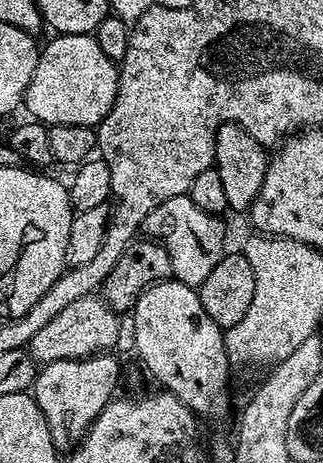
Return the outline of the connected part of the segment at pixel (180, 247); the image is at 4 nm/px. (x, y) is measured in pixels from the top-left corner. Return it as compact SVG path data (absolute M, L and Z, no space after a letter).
M185 195L161 202L161 206L157 206L157 210L145 218L142 231L156 244L169 250L172 277L188 284L190 288L198 289L225 254L226 248L223 247L227 244L227 232L219 220L222 219L216 213L203 212L194 204L190 195Z

